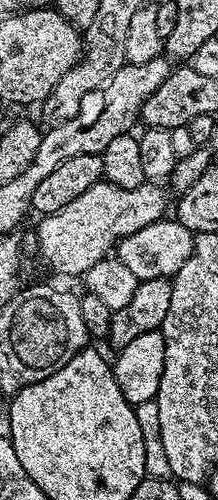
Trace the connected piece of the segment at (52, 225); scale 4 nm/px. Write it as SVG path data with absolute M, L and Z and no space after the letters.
M106 182L89 186L81 198L38 221L40 258L51 264L52 270L59 276L82 277L94 264L101 262L110 253L107 251L110 248L112 251L119 241L168 215L167 196L159 188L162 187L155 182L145 182L133 190L121 190L121 186Z

